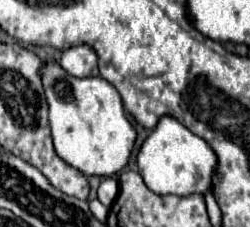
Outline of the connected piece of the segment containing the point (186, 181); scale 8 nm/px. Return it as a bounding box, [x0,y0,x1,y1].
[136,116,214,194]

